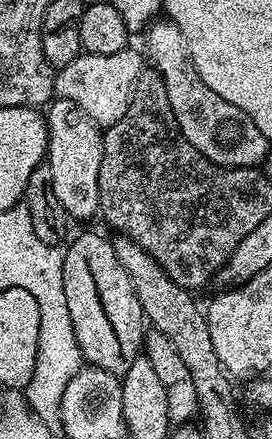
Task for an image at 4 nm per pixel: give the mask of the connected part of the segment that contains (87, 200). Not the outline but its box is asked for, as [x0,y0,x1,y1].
[45,98,103,220]

